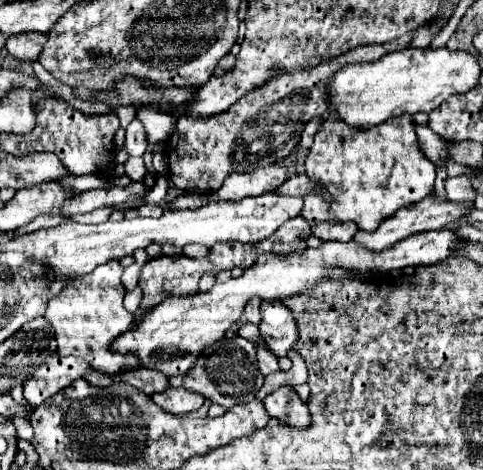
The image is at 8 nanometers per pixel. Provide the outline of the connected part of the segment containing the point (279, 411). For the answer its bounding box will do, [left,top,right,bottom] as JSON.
[264,387,310,427]

